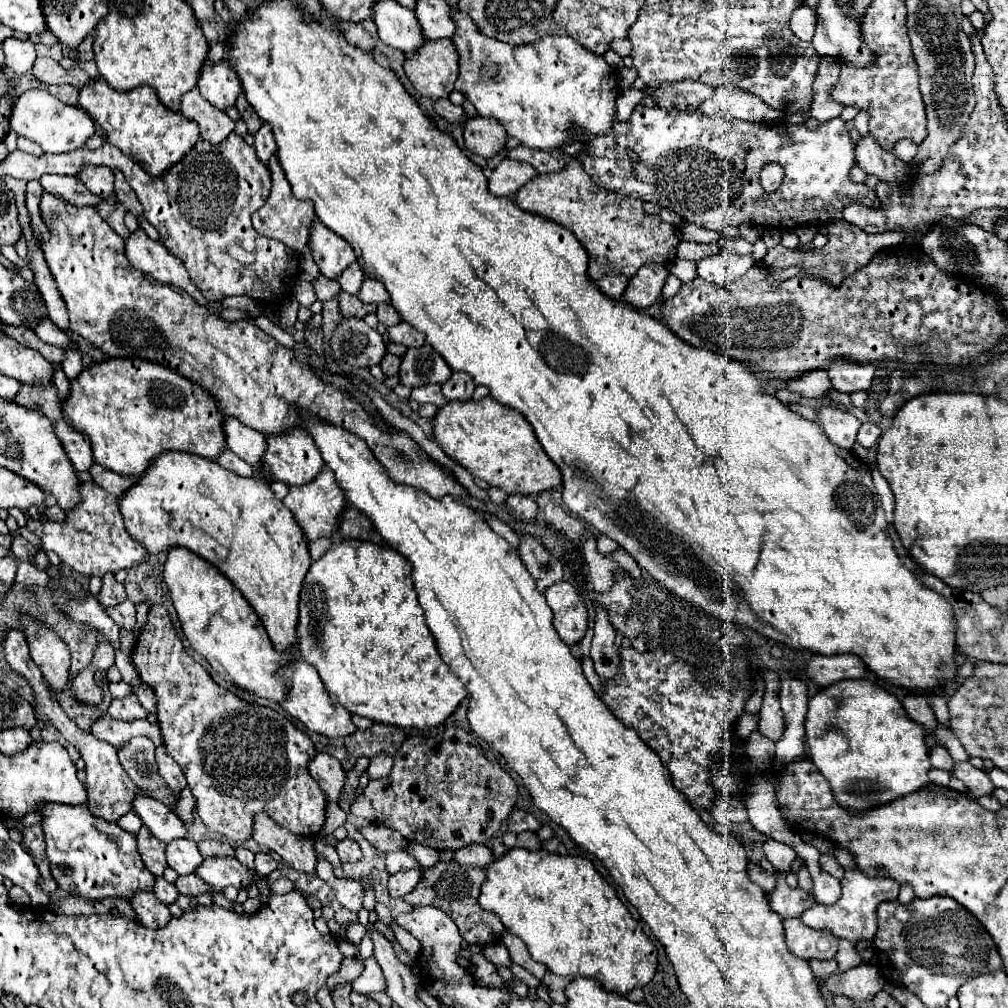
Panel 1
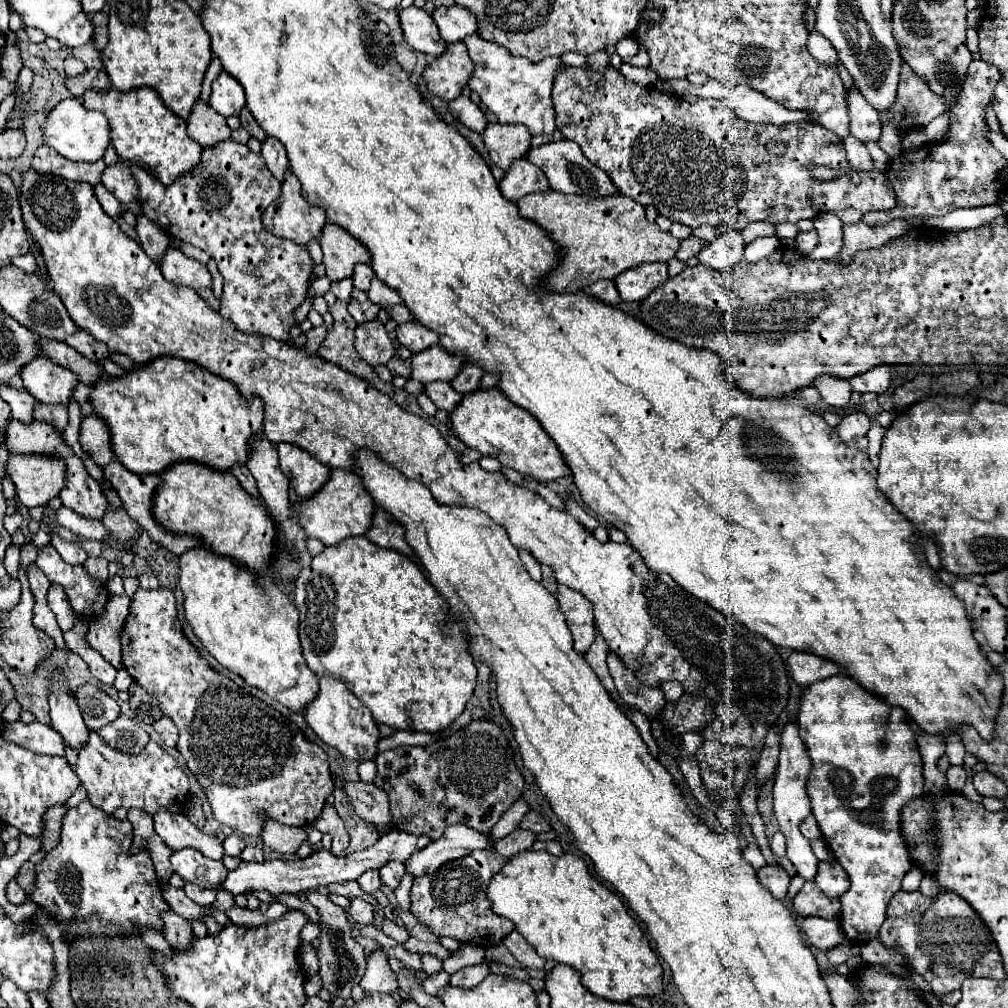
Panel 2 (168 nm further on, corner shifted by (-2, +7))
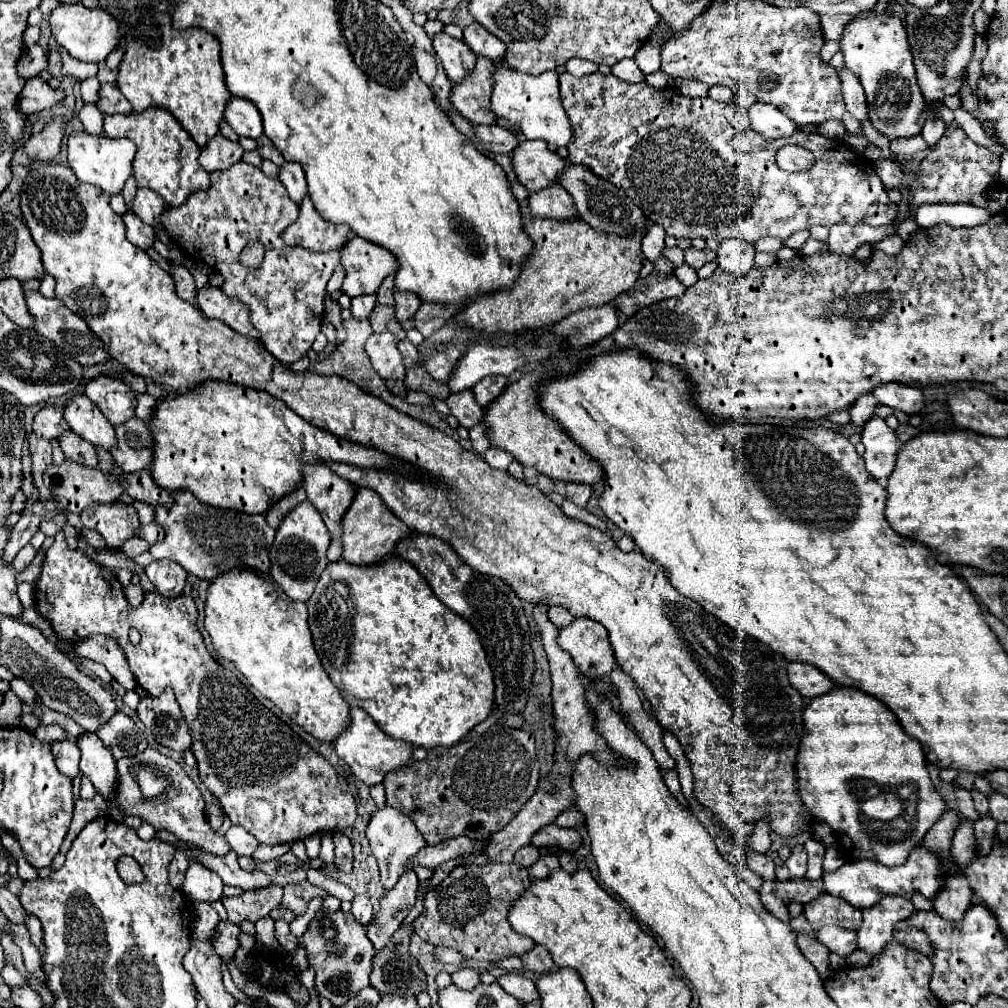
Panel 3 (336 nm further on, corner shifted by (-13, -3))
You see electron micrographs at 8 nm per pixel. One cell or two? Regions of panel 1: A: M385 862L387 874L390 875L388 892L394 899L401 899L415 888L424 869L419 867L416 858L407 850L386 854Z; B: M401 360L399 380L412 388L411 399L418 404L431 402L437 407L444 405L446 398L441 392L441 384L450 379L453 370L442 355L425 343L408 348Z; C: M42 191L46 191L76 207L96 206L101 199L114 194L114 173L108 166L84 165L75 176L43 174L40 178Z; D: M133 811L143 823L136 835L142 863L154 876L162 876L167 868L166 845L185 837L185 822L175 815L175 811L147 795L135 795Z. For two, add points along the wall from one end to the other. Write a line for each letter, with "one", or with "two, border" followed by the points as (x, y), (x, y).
A: two, border (418, 867), (403, 870), (388, 874)
B: two, border (440, 384), (425, 383), (412, 388)
C: two, border (74, 176), (88, 188), (101, 198)
D: two, border (143, 825), (154, 835), (166, 844)

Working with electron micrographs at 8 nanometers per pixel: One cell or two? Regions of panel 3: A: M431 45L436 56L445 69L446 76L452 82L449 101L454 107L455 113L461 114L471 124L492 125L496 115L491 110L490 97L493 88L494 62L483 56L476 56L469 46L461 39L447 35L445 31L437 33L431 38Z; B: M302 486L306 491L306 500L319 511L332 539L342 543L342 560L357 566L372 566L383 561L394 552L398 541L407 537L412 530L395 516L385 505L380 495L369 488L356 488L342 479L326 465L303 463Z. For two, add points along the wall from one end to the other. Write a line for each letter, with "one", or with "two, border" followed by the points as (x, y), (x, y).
A: two, border (476, 56), (472, 69), (460, 81), (452, 84)
B: two, border (356, 488), (347, 510), (340, 518), (339, 538)

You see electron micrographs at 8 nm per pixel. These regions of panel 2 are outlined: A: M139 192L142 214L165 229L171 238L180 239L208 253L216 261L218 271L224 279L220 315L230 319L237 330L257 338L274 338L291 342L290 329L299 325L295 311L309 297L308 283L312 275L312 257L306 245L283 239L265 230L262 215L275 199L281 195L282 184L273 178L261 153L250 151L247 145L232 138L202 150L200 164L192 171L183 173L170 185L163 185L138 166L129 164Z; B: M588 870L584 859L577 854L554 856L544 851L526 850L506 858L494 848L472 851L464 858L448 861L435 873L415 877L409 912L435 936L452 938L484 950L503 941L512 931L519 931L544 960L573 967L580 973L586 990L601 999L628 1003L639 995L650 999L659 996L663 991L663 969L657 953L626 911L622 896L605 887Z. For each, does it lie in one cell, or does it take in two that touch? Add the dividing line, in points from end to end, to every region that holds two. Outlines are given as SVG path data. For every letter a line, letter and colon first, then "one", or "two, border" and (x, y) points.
A: one
B: two, border (509, 858), (488, 883), (486, 896), (491, 908), (497, 914), (508, 918), (515, 930)

